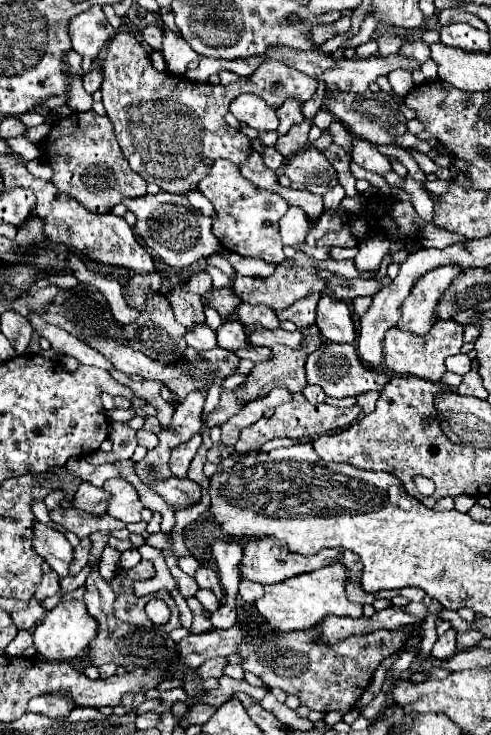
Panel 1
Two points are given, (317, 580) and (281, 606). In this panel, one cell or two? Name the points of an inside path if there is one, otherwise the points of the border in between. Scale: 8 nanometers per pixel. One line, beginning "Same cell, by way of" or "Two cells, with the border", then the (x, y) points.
Same cell, by way of (299, 599)

